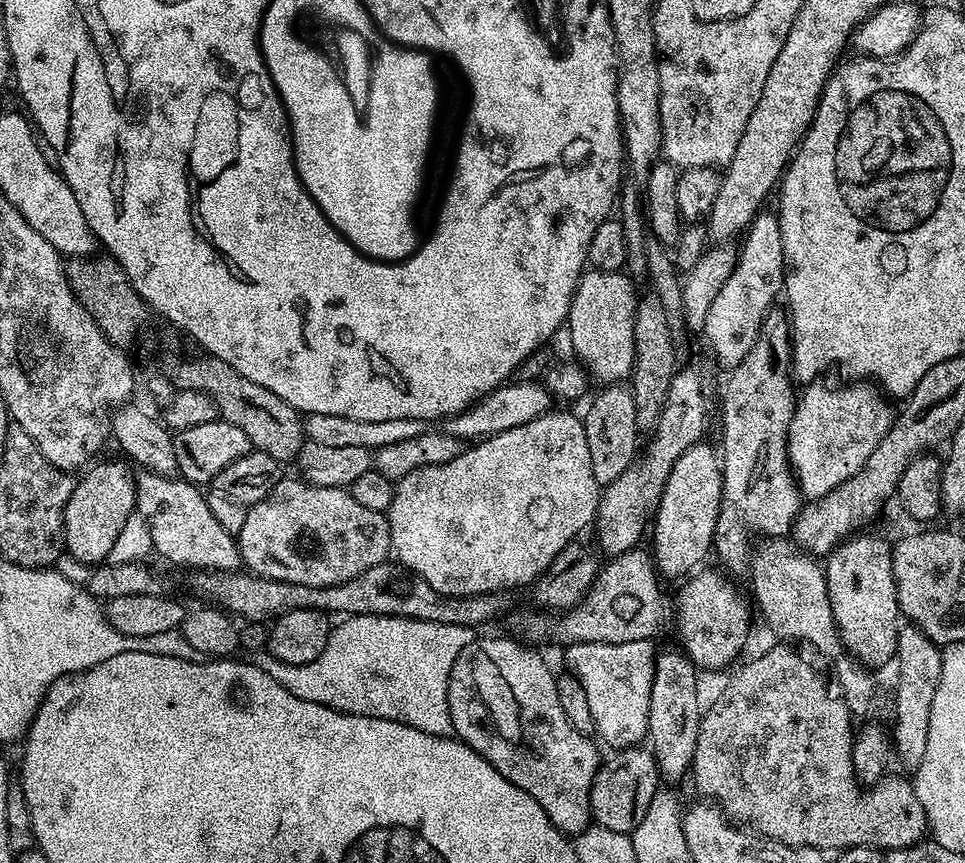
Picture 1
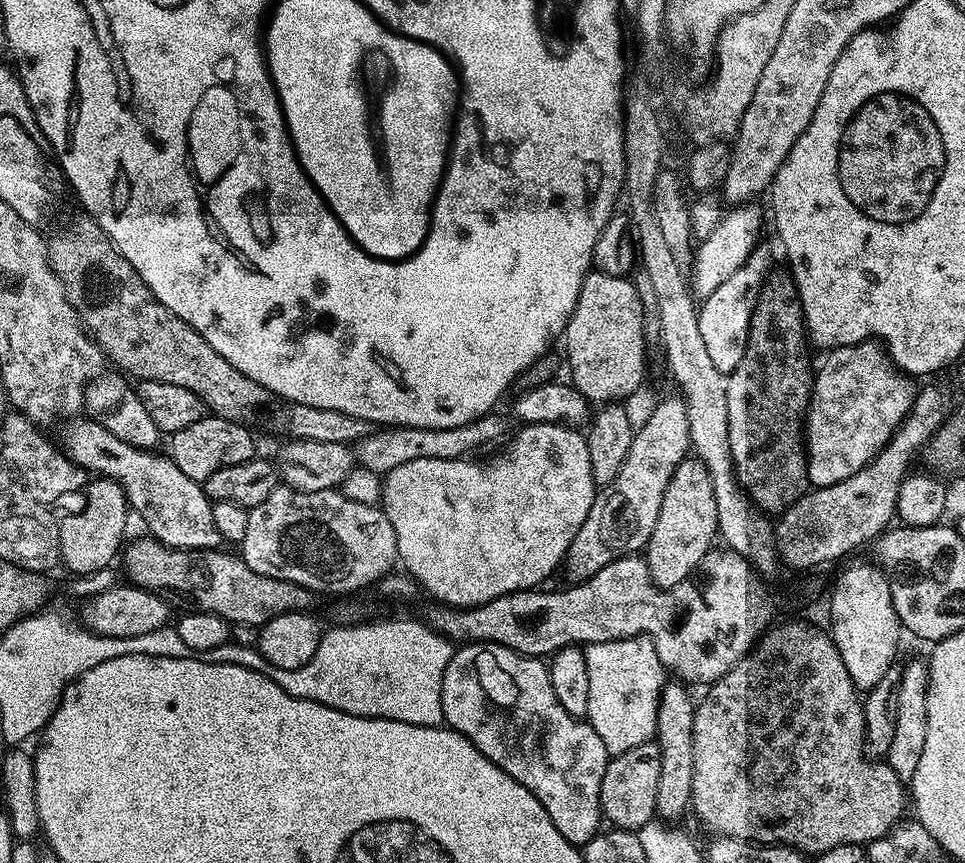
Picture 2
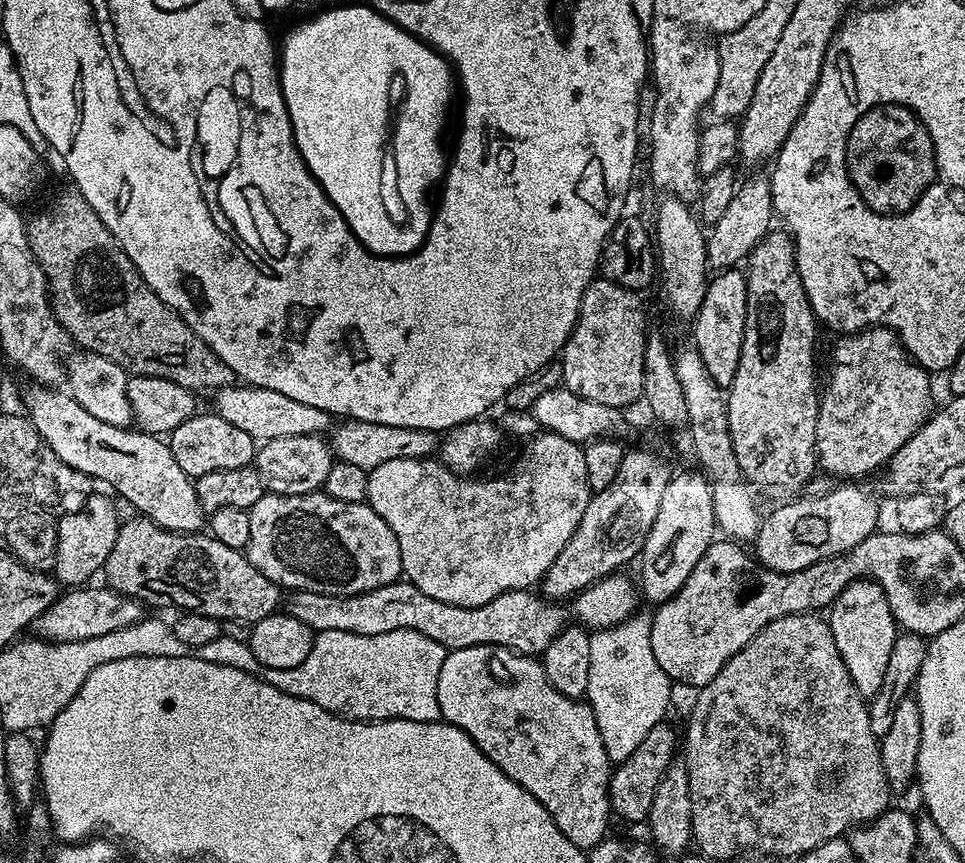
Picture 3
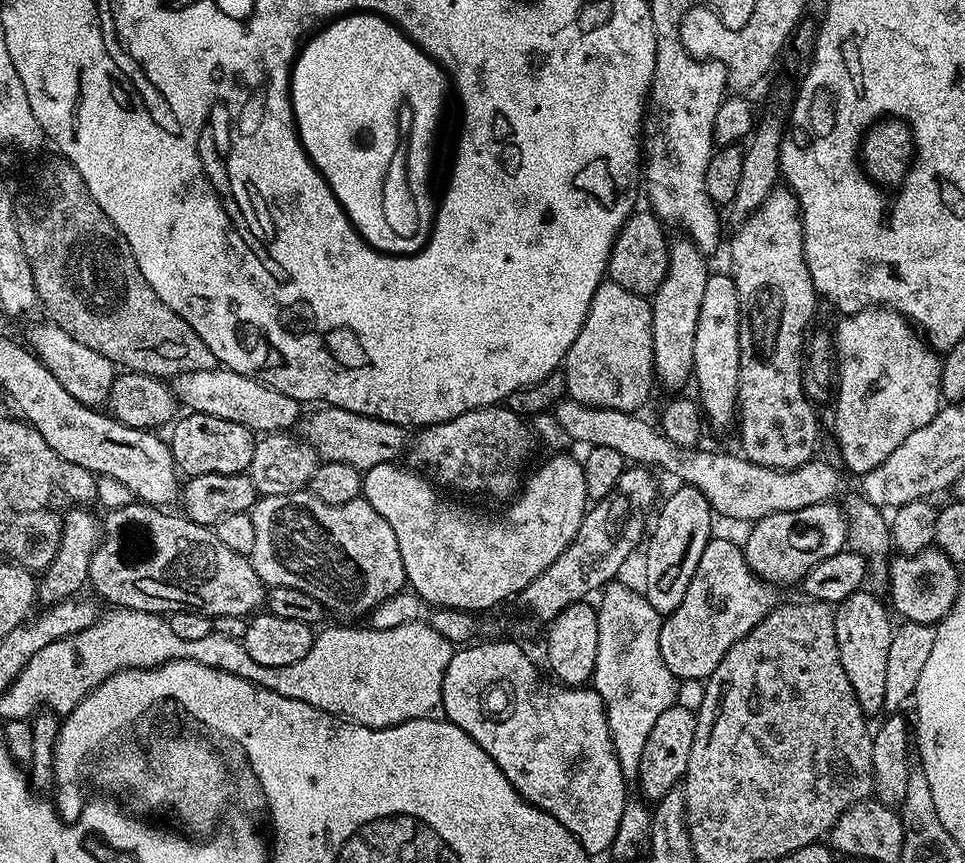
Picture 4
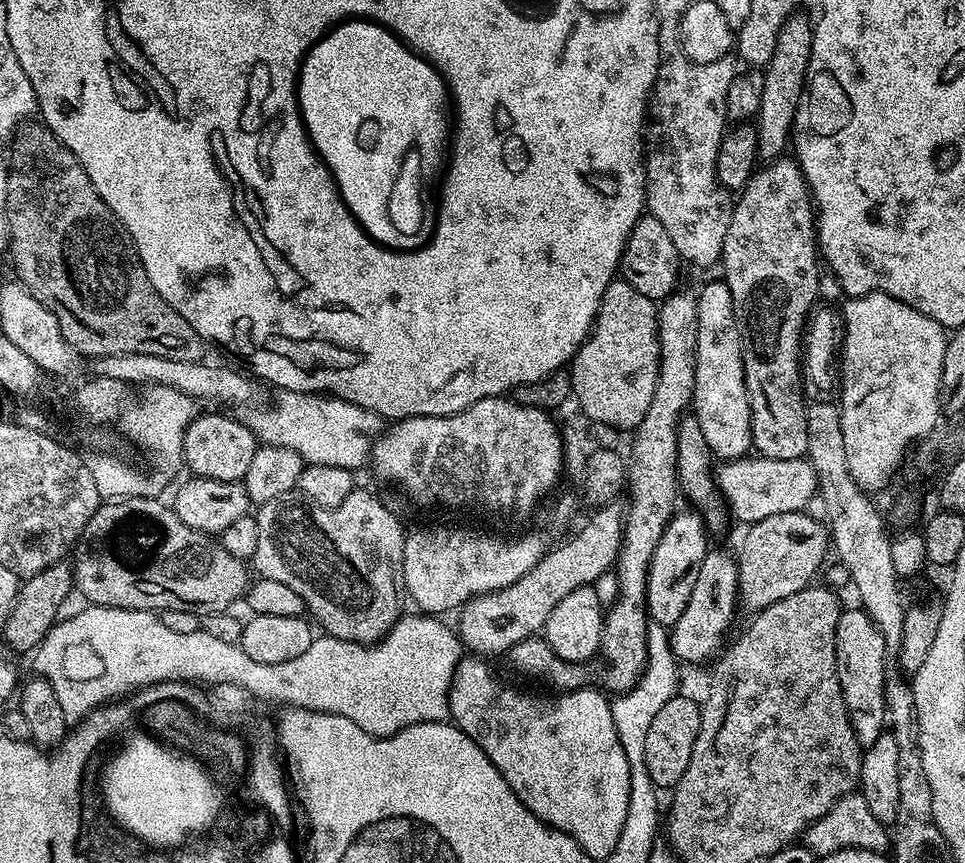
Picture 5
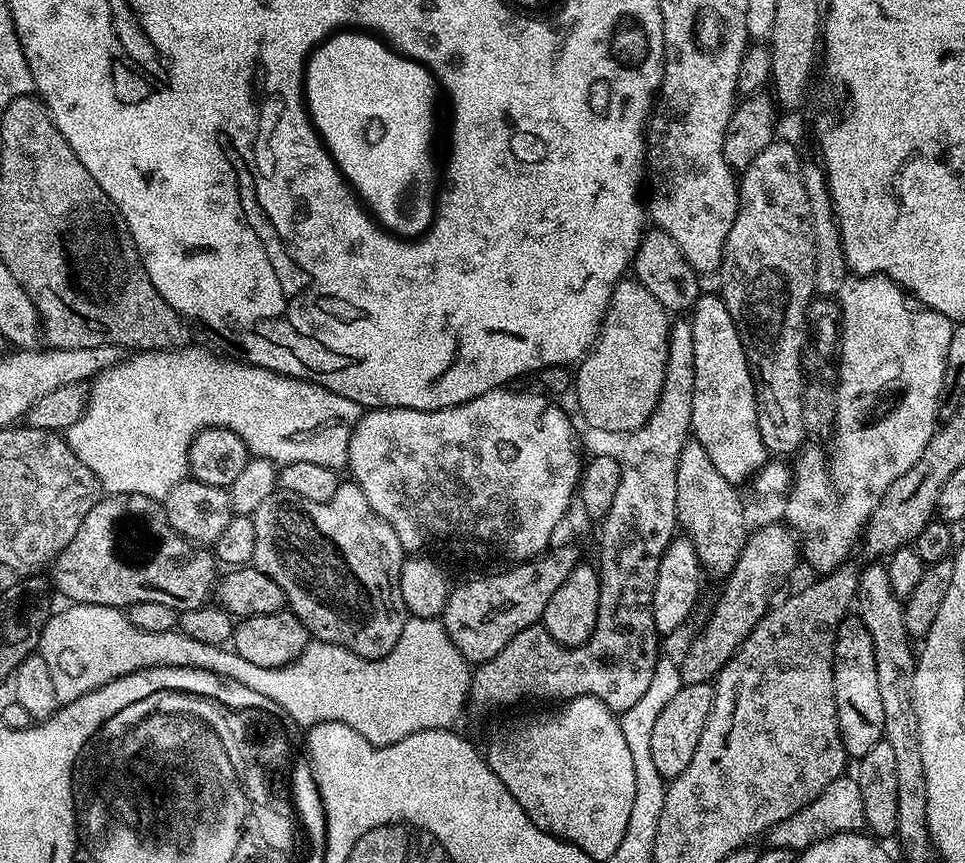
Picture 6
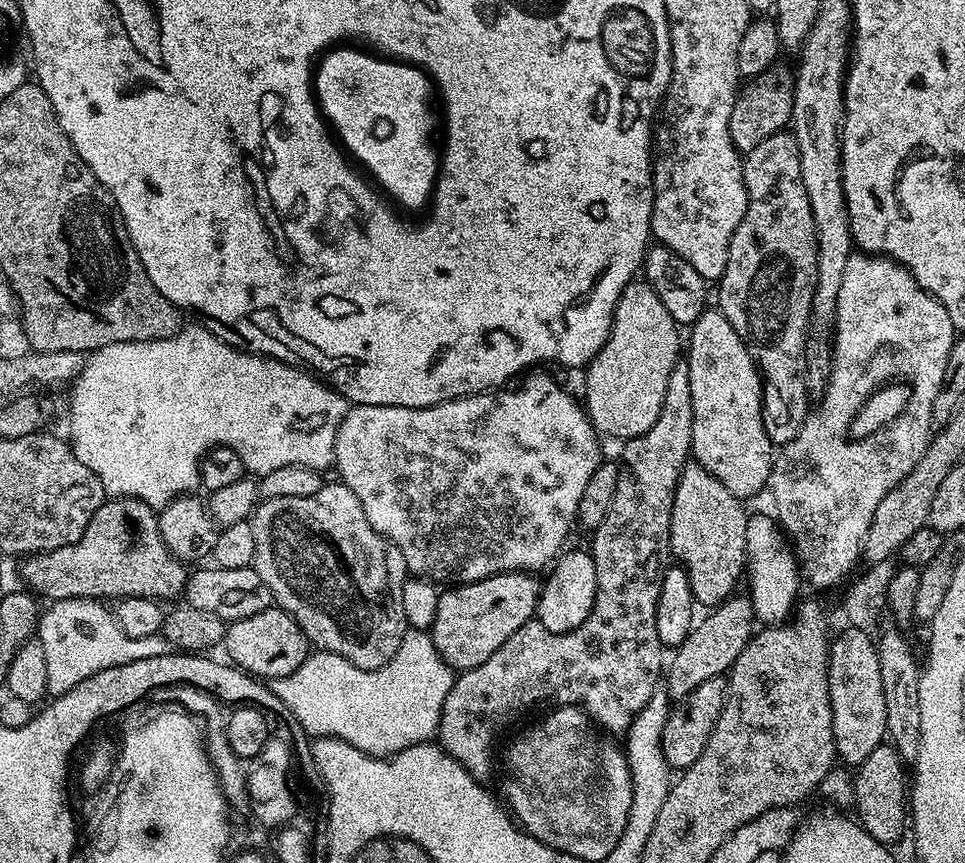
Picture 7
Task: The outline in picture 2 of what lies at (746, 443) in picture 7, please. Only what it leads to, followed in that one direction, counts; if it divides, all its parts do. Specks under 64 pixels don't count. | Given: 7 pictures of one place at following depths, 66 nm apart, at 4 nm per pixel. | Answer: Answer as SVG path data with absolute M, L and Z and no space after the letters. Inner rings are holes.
M757 246L750 258L746 258L746 262L738 266L733 276L726 278L726 282L722 282L722 286L718 286L718 290L714 290L714 294L710 294L710 298L706 298L699 305L696 314L698 331L702 334L702 343L706 346L709 358L720 372L732 372L734 366L738 366L738 362L742 362L746 354L750 318L754 314L756 299L764 288L765 279L770 272L768 267L771 264L772 260L764 246Z

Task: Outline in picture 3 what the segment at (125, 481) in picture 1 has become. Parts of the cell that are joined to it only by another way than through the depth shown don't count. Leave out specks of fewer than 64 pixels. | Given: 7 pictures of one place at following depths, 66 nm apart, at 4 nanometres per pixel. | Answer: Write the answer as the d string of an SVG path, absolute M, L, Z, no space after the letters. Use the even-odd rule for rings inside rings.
M92 496L77 512L61 515L56 526L55 579L64 586L87 585L91 581L88 579L107 565L120 525L115 506L104 496Z

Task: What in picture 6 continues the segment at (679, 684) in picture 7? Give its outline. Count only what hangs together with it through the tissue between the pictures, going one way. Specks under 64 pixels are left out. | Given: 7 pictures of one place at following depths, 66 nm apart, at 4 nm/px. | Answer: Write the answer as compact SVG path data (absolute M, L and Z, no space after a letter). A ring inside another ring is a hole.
M787 523L764 524L744 541L744 549L734 562L730 574L723 581L724 589L716 600L712 617L704 629L692 640L688 653L679 657L680 679L684 684L706 684L730 662L730 658L742 646L742 642L754 630L754 626L768 613L773 603L772 591L791 574L802 560L802 548L798 537Z

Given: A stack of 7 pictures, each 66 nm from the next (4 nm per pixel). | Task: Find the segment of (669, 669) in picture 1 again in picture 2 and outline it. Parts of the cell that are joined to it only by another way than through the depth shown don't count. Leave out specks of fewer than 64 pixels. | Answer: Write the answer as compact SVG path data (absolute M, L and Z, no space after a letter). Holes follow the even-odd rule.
M680 682L665 683L660 691L656 718L656 744L662 754L662 771L658 774L658 798L656 816L665 822L676 822L680 815L689 811L694 782L694 714L696 704L689 689Z

